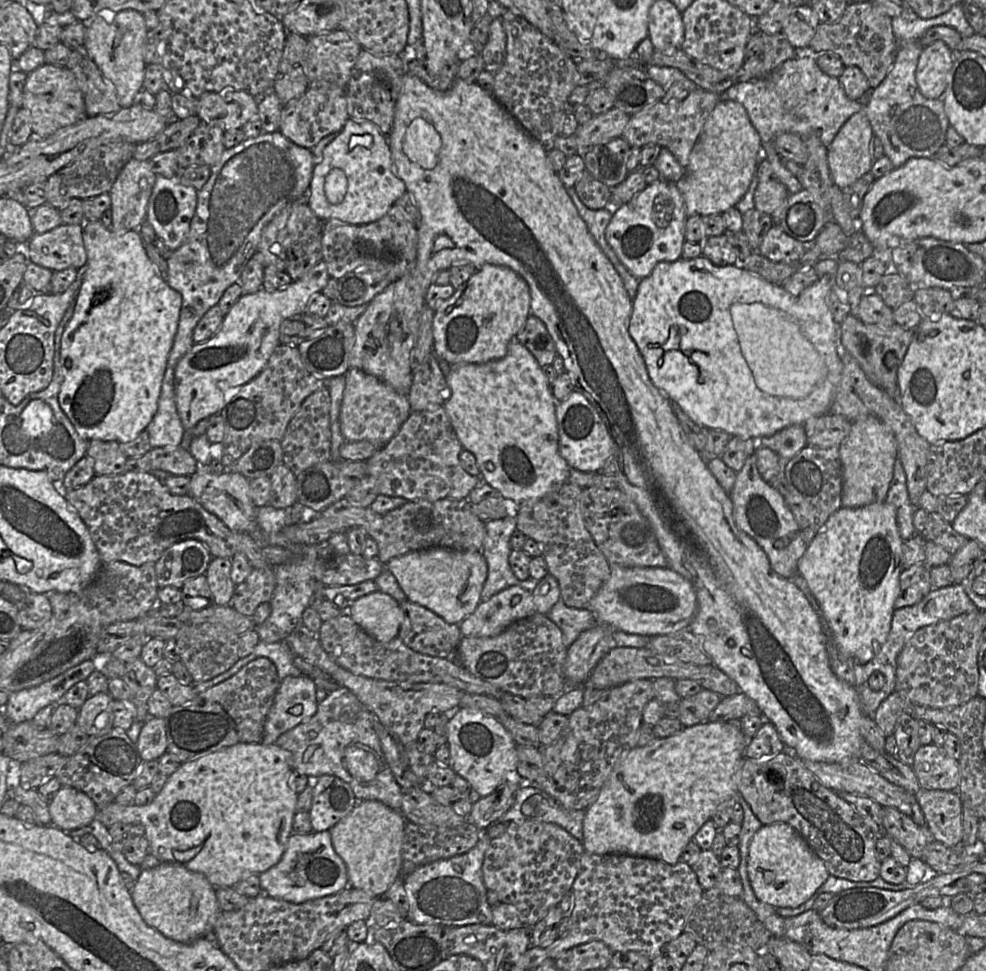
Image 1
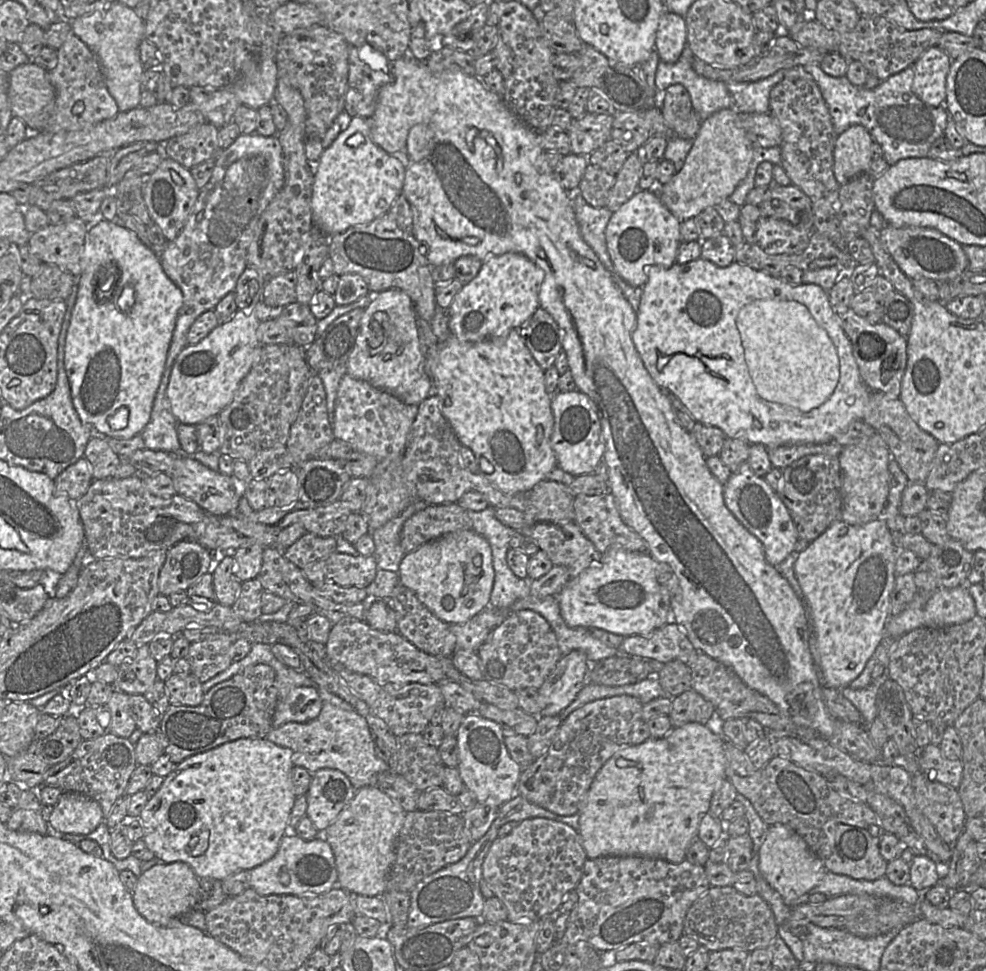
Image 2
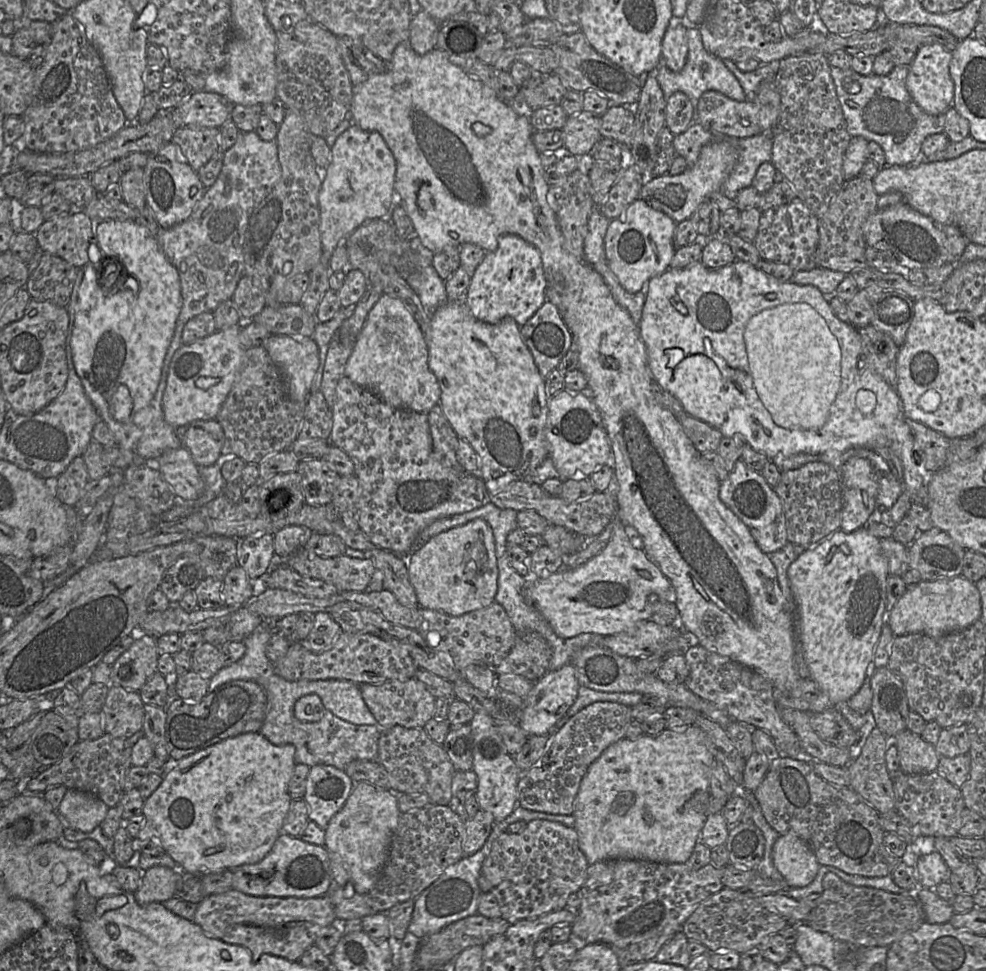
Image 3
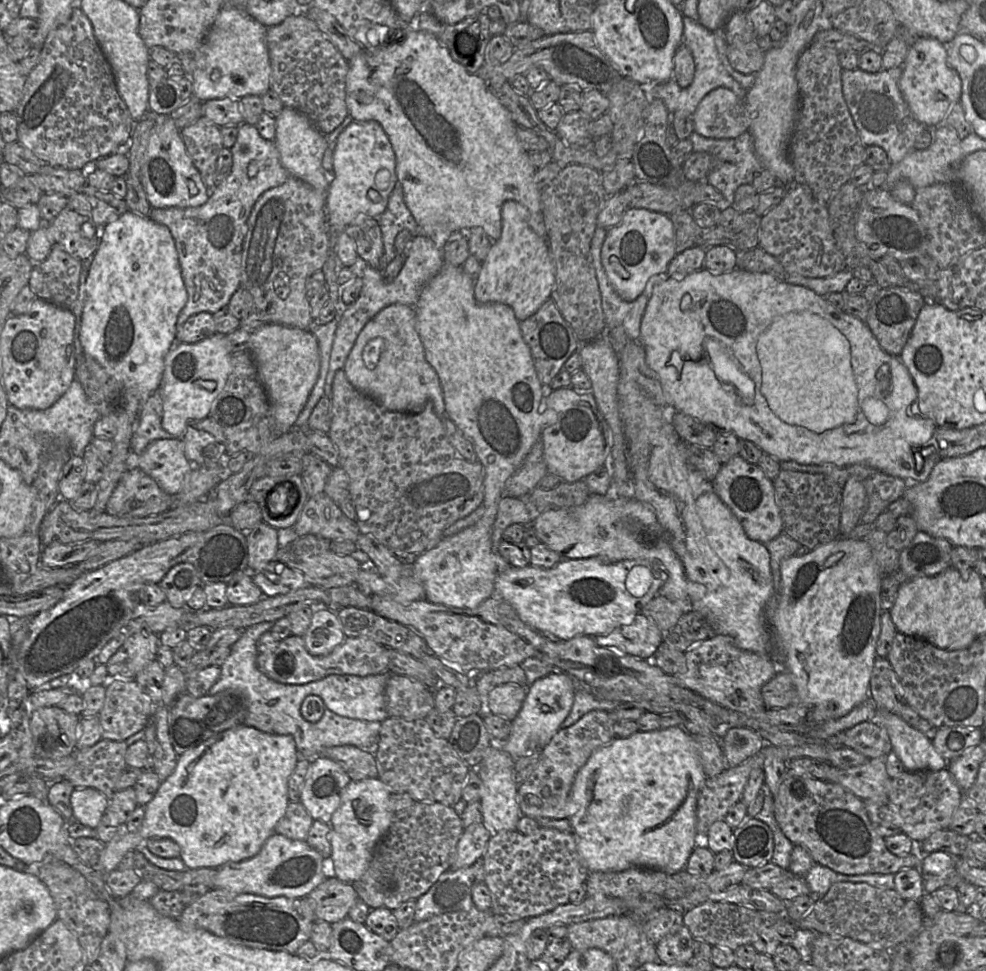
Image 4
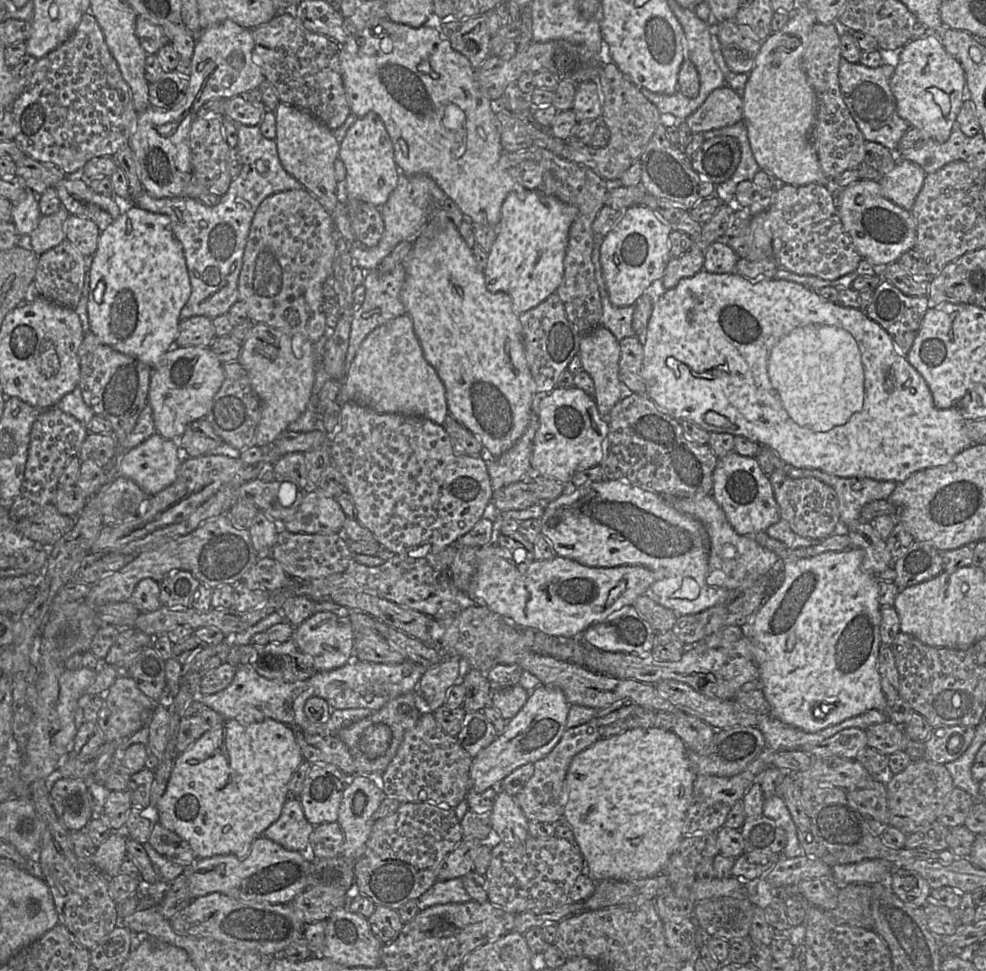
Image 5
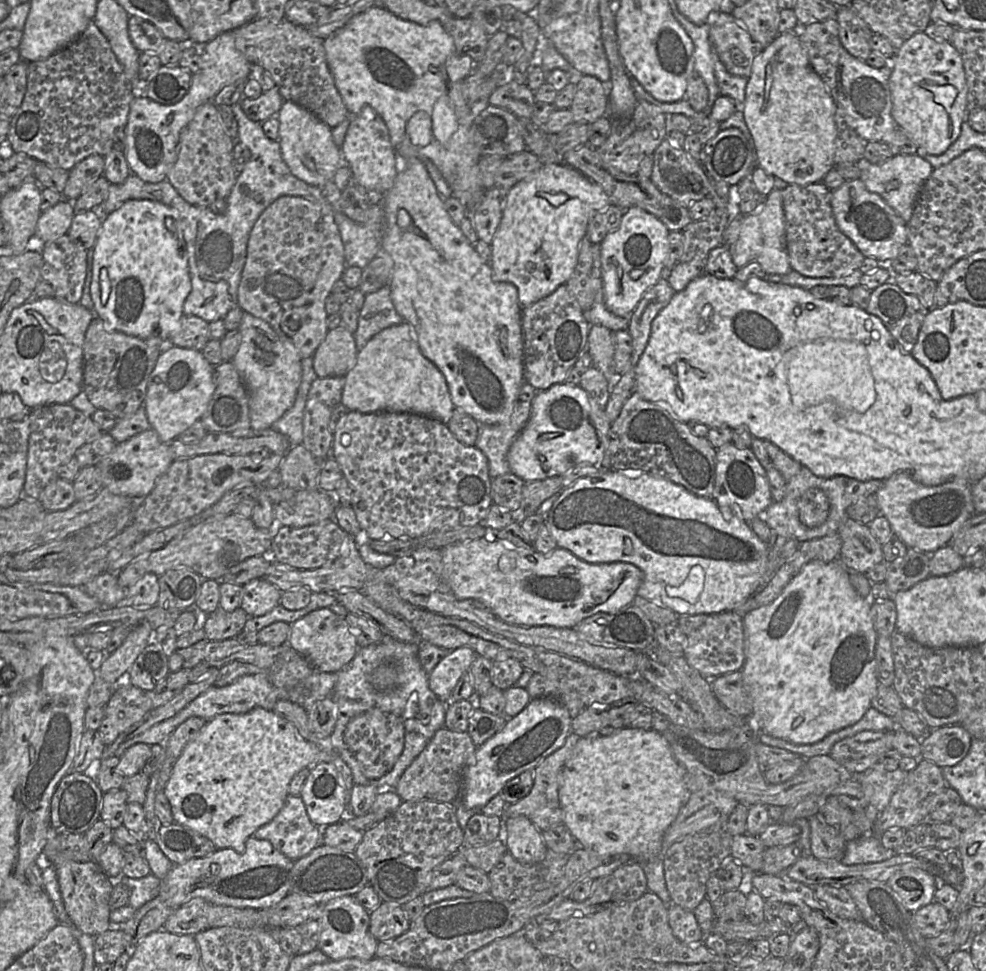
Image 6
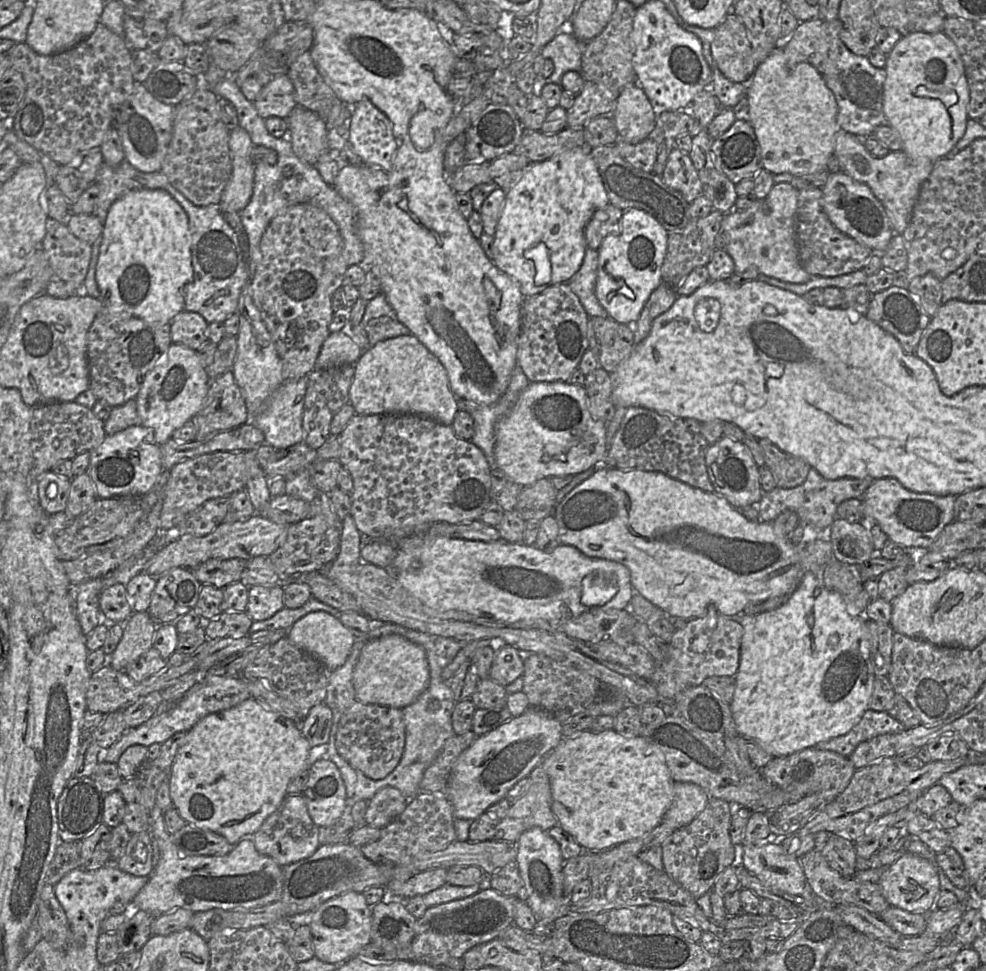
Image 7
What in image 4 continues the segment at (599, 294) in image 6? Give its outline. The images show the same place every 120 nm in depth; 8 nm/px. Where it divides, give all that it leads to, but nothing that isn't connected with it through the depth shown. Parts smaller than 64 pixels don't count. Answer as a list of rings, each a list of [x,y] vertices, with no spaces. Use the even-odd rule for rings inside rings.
[[[597,226],[591,241],[591,255],[601,293],[602,308],[607,329],[622,327],[629,340],[640,340],[641,321],[649,300],[643,293],[632,302],[619,297],[612,287],[601,259],[607,229]]]

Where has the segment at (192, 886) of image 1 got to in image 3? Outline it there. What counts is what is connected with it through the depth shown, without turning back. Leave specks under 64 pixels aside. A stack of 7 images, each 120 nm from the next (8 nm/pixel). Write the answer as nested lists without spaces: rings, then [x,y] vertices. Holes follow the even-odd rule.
[[[156,866],[142,872],[140,886],[134,892],[137,903],[139,905],[147,905],[152,902],[163,903],[175,897],[179,870],[180,868]]]

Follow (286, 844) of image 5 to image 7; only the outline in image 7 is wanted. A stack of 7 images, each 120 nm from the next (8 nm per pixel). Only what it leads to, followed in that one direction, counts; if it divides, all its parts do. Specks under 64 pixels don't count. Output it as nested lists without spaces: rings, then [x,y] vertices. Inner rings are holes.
[[[287,794],[280,806],[254,835],[257,851],[271,857],[280,867],[310,857],[320,846],[320,828],[311,819],[301,794]]]

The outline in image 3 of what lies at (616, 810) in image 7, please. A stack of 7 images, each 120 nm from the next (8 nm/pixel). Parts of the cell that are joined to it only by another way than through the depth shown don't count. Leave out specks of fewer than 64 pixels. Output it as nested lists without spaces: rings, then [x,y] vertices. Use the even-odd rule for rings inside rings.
[[[696,725],[681,726],[665,729],[658,735],[643,734],[637,739],[622,738],[607,747],[601,755],[588,767],[583,776],[578,793],[574,800],[573,816],[579,838],[579,848],[585,855],[588,864],[594,864],[611,859],[647,860],[656,863],[686,863],[691,856],[695,844],[700,841],[700,833],[707,818],[707,809],[710,800],[709,781],[711,769],[716,762],[707,747],[704,732]]]

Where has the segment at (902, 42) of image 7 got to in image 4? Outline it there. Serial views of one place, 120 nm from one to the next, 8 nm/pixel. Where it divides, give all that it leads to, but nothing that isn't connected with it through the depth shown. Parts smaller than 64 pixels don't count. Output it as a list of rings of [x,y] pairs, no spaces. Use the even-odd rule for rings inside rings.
[[[920,37],[910,47],[902,67],[903,73],[899,79],[899,89],[912,116],[929,129],[935,129],[937,126],[945,124],[945,118],[948,112],[955,103],[960,102],[962,93],[961,78],[947,63],[946,46],[935,38]]]

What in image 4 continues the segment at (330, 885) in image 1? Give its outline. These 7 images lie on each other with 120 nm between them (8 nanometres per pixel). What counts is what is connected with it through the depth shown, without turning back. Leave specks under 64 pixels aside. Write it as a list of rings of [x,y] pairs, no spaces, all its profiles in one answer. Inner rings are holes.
[[[273,833],[254,857],[240,862],[228,862],[217,868],[214,889],[234,893],[255,894],[290,899],[307,897],[327,877],[323,871],[323,857],[306,841],[292,840]]]

